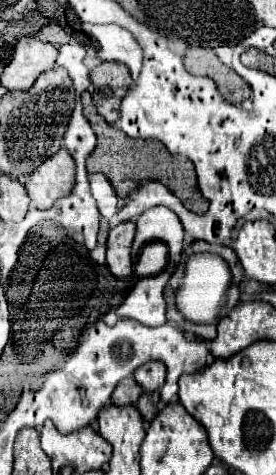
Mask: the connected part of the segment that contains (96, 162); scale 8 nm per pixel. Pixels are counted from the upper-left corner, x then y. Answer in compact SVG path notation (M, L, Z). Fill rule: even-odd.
M86 91L82 93L82 107L84 107L84 117L88 119L88 123L92 125L98 143L96 149L90 153L88 157L88 171L90 173L104 173L110 183L114 185L118 197L128 197L132 189L136 189L142 181L146 179L154 179L154 181L162 181L184 205L186 209L194 211L194 213L204 213L208 209L208 201L202 197L198 183L196 183L196 173L194 173L194 165L190 159L182 157L182 155L172 155L168 153L168 149L164 147L164 153L158 149L156 141L144 141L144 139L132 139L126 133L122 133L120 129L108 125L98 113L96 107L92 105L92 95Z

